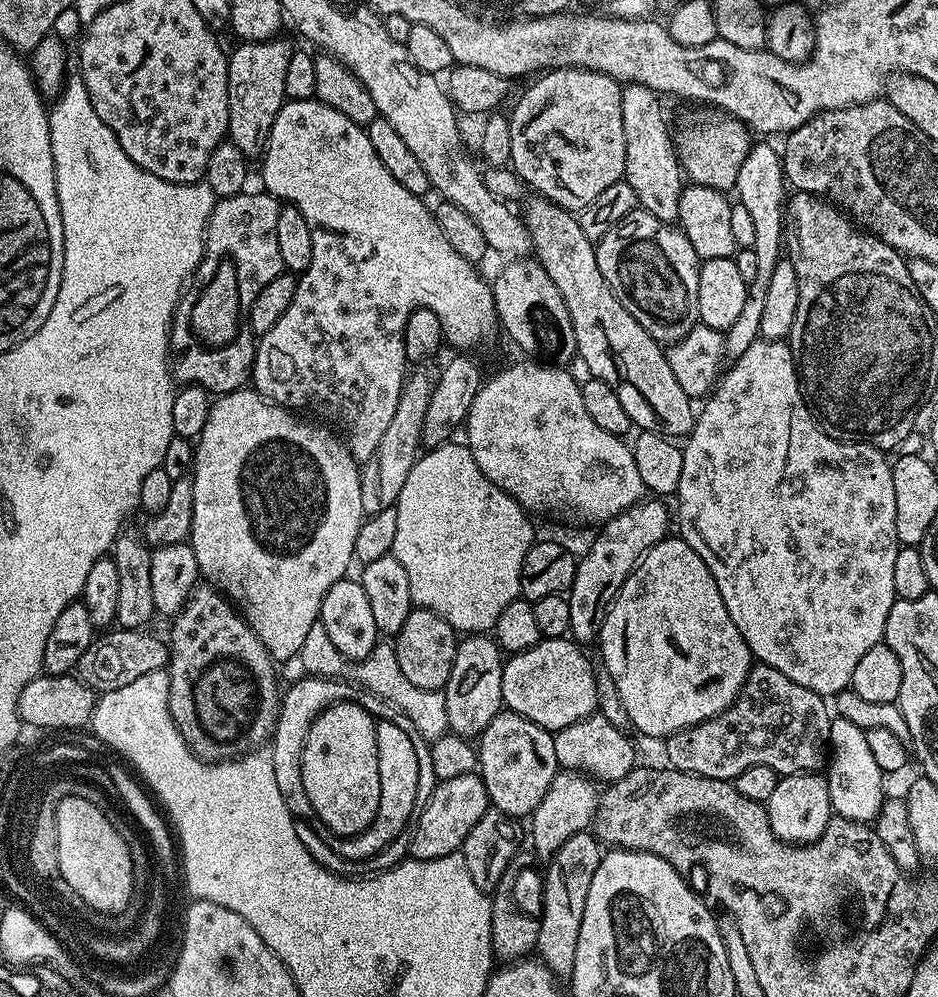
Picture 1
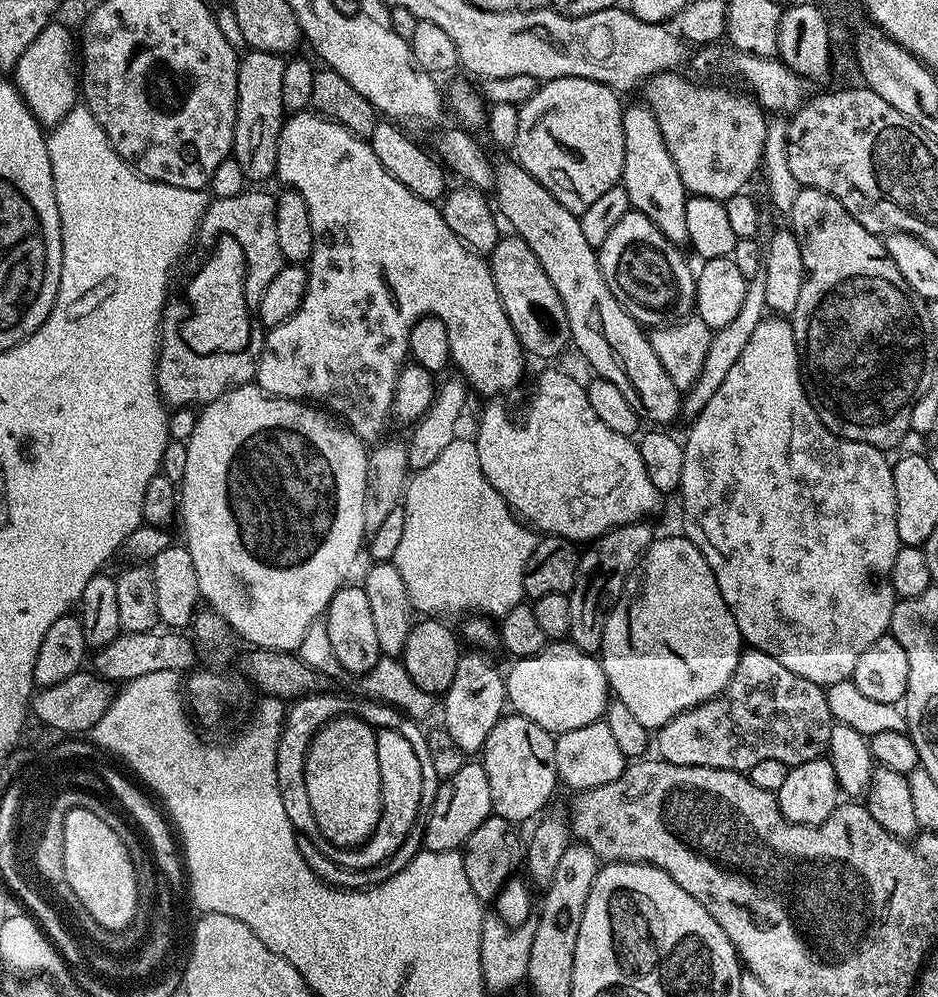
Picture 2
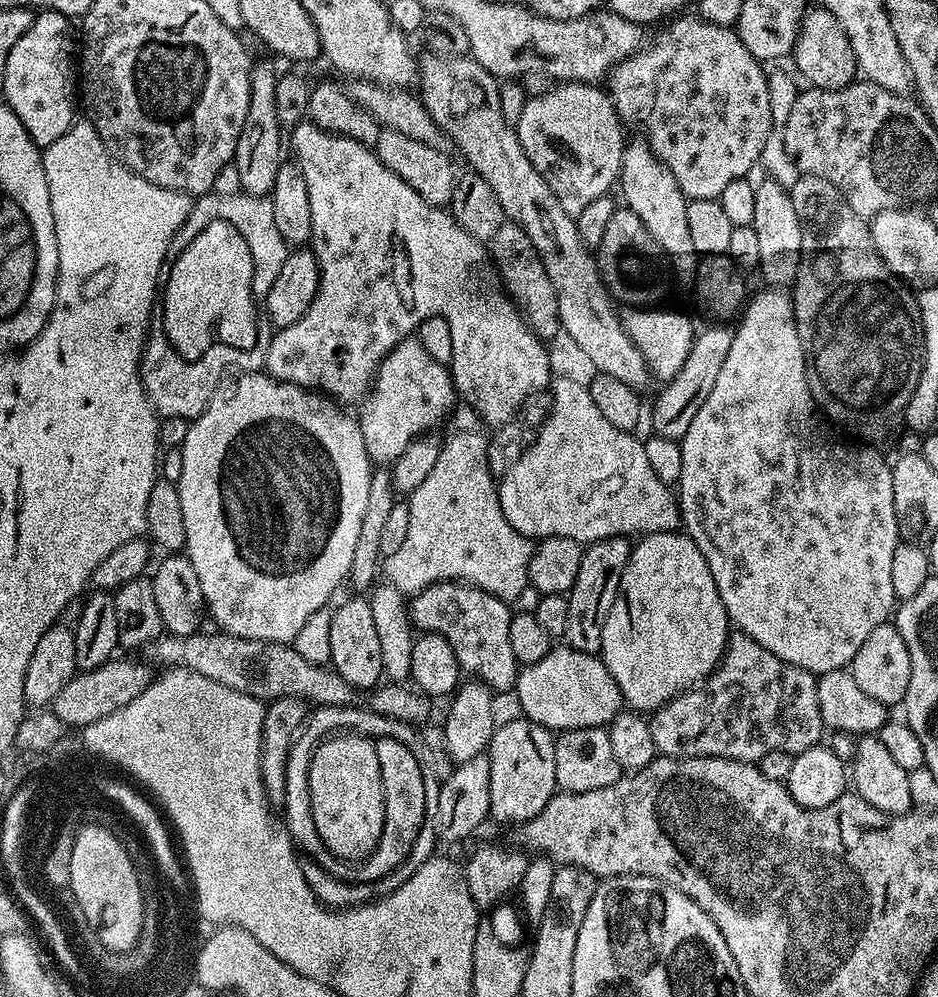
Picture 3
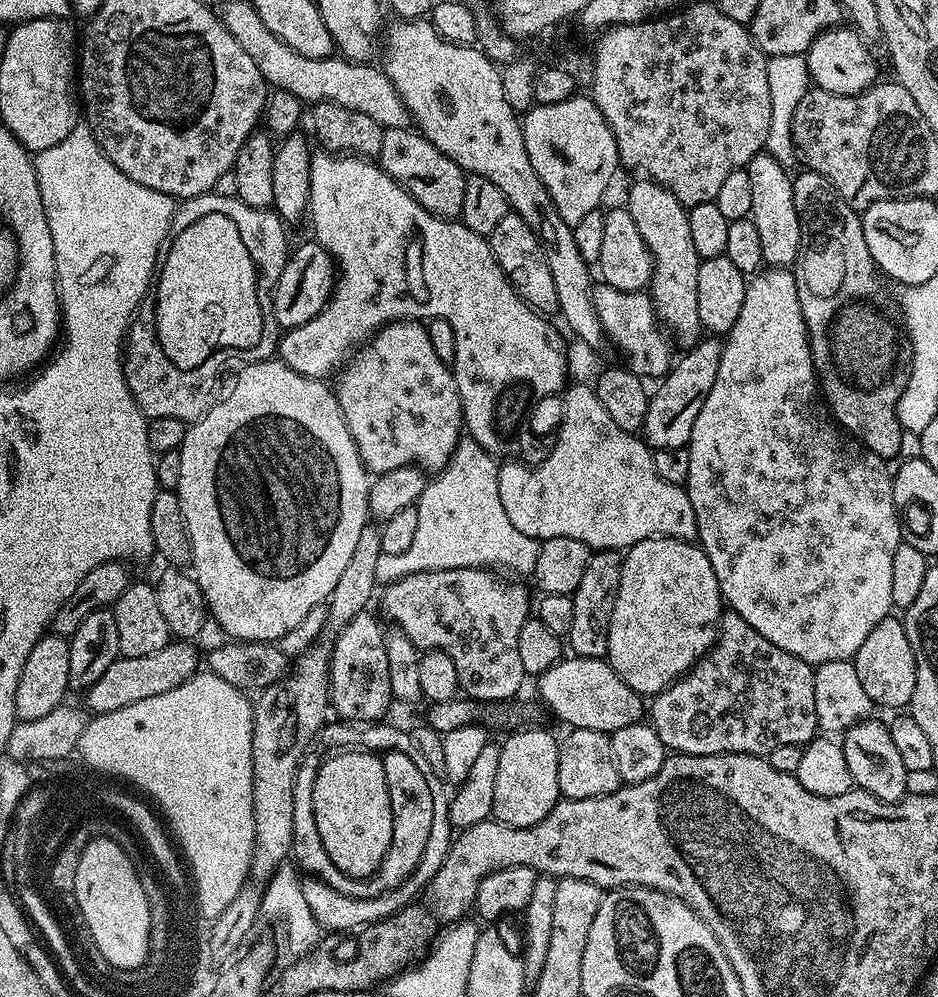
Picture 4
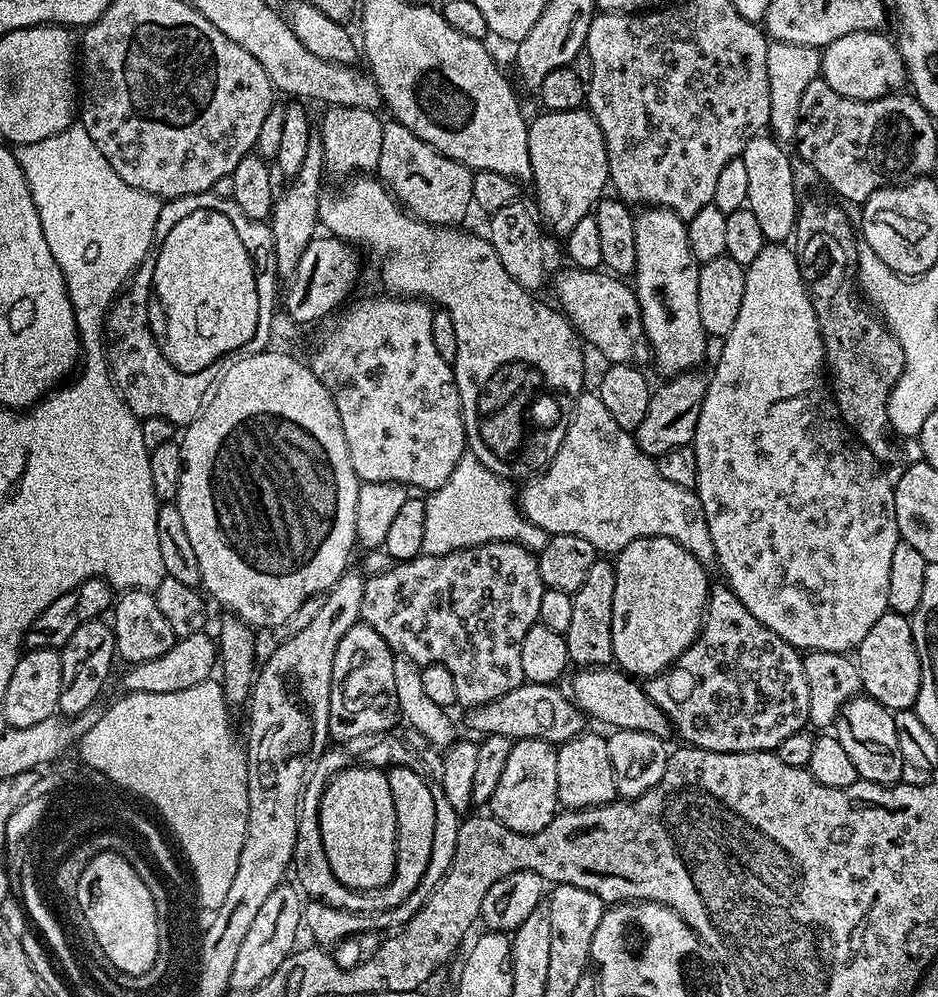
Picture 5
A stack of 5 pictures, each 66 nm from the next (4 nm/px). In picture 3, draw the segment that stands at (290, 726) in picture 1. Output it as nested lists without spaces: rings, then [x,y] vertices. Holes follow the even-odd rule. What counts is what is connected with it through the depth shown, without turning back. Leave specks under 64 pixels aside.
[[[306,720],[304,727],[292,741],[292,748],[286,758],[286,790],[282,801],[285,824],[283,827],[291,836],[293,845],[303,853],[300,856],[302,878],[306,878],[309,890],[329,910],[343,910],[357,904],[367,904],[393,892],[398,886],[398,880],[388,875],[411,854],[412,847],[420,840],[420,831],[423,830],[424,823],[427,820],[429,823],[430,809],[434,804],[433,789],[428,789],[428,780],[433,779],[432,770],[419,755],[416,757],[404,742],[403,739],[394,736],[375,741],[376,753],[380,756],[378,766],[382,774],[386,806],[382,838],[371,854],[351,864],[333,854],[322,842],[322,838],[318,838],[318,829],[314,827],[314,818],[310,810],[310,762],[317,744],[321,743],[316,737],[316,720]],[[351,876],[356,880],[376,881],[373,884],[351,884],[348,881]],[[383,876],[388,877],[380,880]]]

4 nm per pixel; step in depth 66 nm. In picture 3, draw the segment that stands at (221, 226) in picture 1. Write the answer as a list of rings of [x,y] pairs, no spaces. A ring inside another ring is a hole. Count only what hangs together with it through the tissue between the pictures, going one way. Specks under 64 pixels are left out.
[[[205,194],[195,201],[186,218],[186,222],[176,231],[176,234],[192,236],[196,230],[202,230],[214,216],[222,216],[234,222],[234,230],[242,236],[246,234],[246,250],[250,258],[250,266],[258,277],[258,286],[254,290],[254,299],[263,301],[270,286],[274,286],[274,278],[278,278],[278,270],[282,270],[282,262],[286,262],[290,251],[289,245],[284,243],[282,234],[278,234],[278,226],[274,222],[274,206],[267,196],[218,196]]]

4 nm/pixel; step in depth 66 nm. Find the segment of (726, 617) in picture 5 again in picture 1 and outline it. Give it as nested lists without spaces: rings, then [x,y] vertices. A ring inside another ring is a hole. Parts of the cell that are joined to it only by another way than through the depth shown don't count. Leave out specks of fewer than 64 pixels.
[[[756,662],[749,670],[738,698],[726,711],[667,737],[663,741],[664,752],[671,767],[704,778],[735,781],[736,776],[749,766],[770,766],[770,770],[774,770],[779,777],[793,776],[799,772],[819,773],[830,756],[828,739],[833,719],[825,697],[814,694],[814,690],[806,690],[806,686],[798,686],[798,682],[790,682],[786,674]]]

